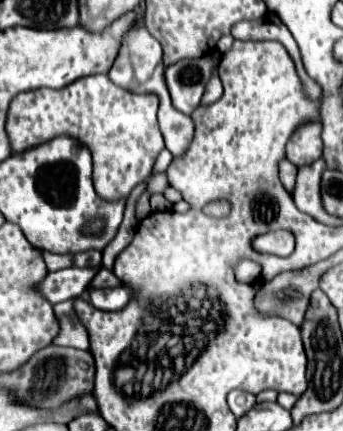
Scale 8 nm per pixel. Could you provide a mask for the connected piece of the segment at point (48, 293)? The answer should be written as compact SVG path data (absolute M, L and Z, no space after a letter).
M69 267L69 269L61 269L55 273L49 273L45 277L45 281L39 285L41 293L55 305L67 299L75 299L81 297L89 283L93 281L95 273L99 273L101 267Z

